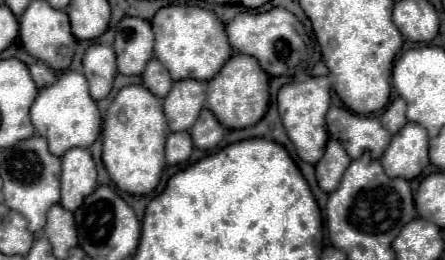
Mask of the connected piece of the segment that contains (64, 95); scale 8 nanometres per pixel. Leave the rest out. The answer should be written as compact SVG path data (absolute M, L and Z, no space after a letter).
M65 70L51 86L41 88L31 106L31 122L37 134L49 142L49 150L55 156L63 156L69 148L75 146L89 148L99 136L101 116L97 102L89 96L85 74L77 70Z

